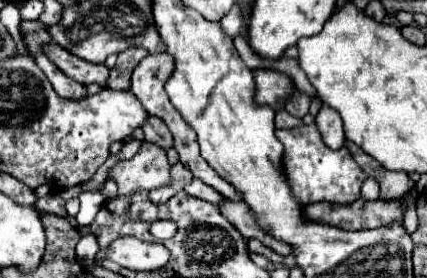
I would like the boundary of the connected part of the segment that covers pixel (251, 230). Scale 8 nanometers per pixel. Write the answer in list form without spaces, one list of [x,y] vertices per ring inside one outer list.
[[[226,200],[226,202],[222,202],[218,208],[220,208],[222,216],[226,216],[226,220],[230,220],[246,240],[256,238],[256,240],[260,240],[264,246],[268,246],[270,250],[278,252],[280,256],[292,254],[292,248],[288,248],[288,246],[286,246],[284,242],[280,242],[280,240],[274,240],[270,234],[266,234],[264,230],[258,228],[258,224],[256,224],[252,212],[246,208],[244,202]]]

